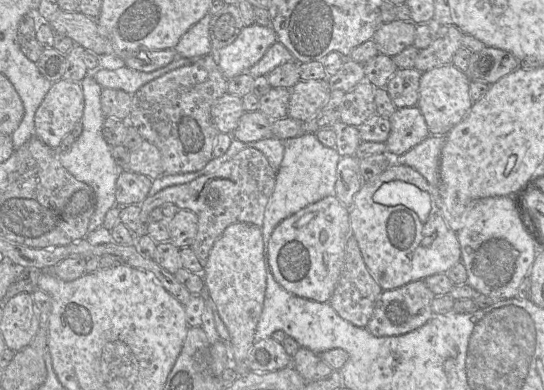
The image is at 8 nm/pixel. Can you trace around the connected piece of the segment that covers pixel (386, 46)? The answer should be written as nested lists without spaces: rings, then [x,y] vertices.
[[[394,20],[383,23],[372,40],[376,43],[380,54],[393,57],[413,45],[416,26],[412,21]]]

